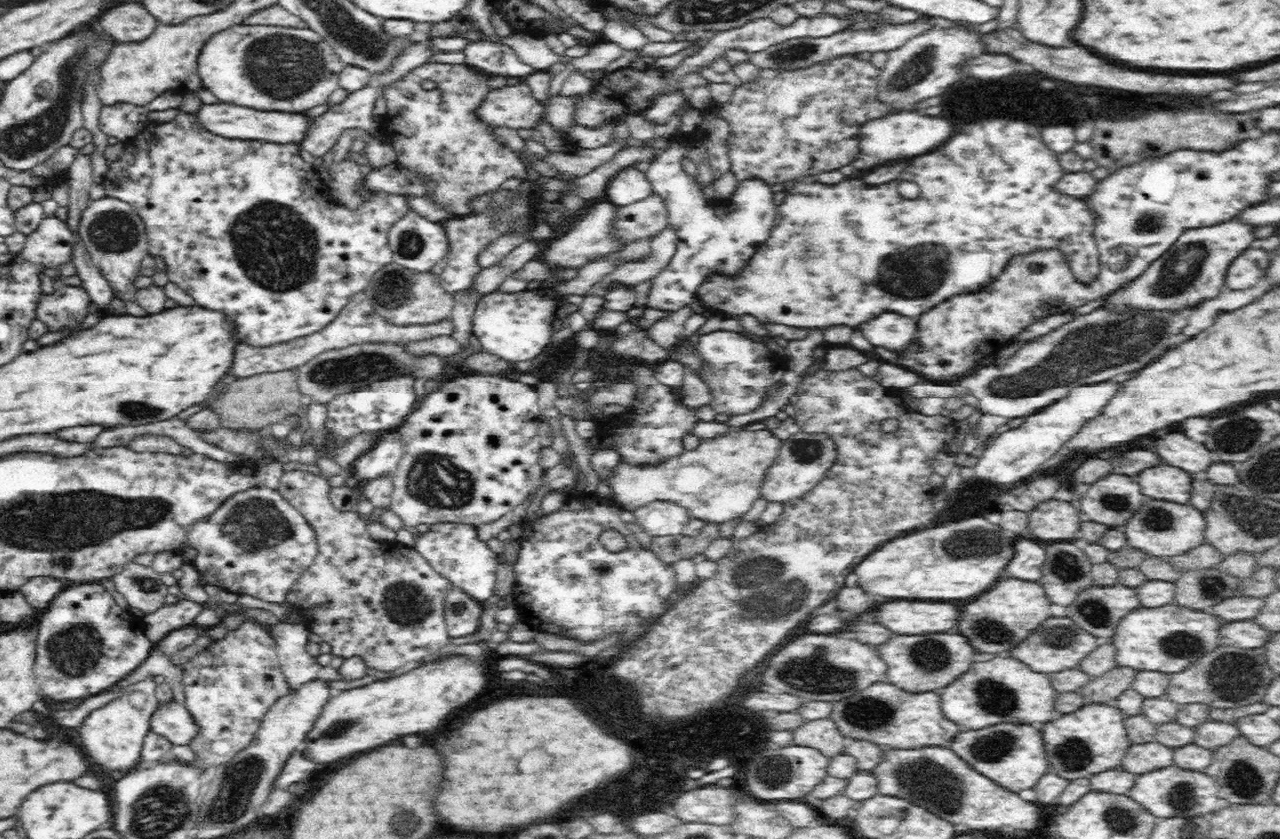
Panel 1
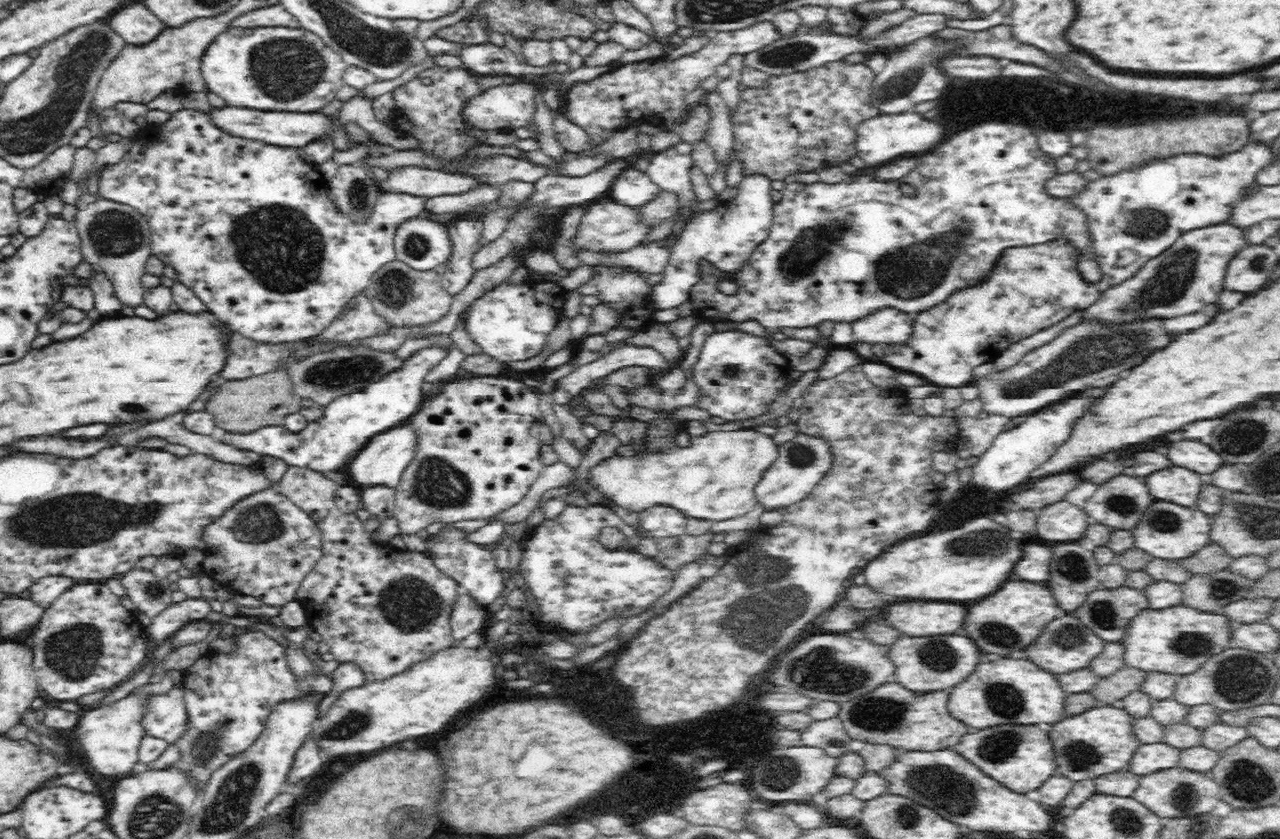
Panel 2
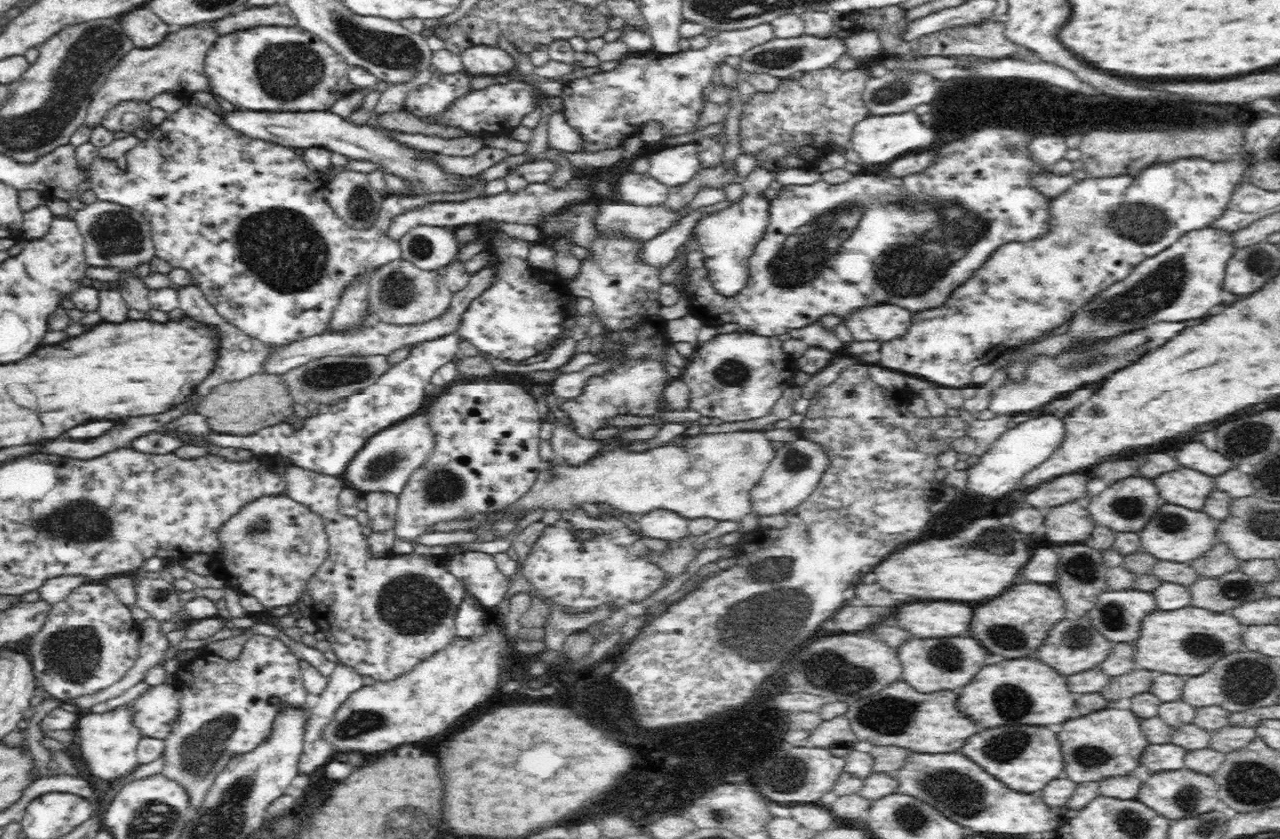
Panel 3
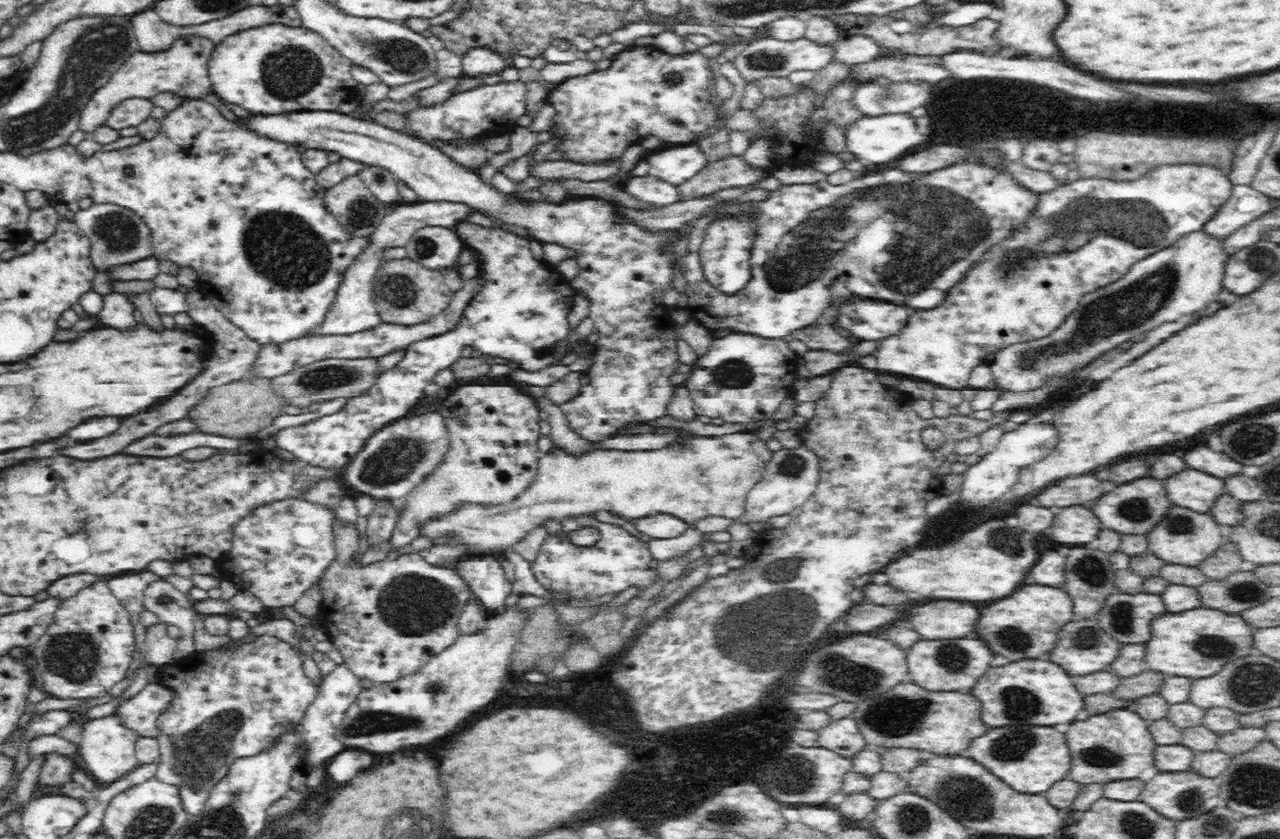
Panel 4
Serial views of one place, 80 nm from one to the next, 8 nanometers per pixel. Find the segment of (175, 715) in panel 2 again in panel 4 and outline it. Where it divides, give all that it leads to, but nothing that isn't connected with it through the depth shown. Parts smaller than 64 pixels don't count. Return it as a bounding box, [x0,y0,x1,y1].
[115,683,171,737]

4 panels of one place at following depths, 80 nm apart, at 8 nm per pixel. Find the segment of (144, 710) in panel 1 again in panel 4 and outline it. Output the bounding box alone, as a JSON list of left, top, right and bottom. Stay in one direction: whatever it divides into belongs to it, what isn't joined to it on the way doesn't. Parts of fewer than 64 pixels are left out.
[79,715,140,782]

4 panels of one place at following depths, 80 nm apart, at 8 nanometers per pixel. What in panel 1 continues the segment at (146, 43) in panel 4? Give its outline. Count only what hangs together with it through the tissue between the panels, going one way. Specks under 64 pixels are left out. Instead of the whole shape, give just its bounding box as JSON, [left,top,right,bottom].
[93,2,158,43]

